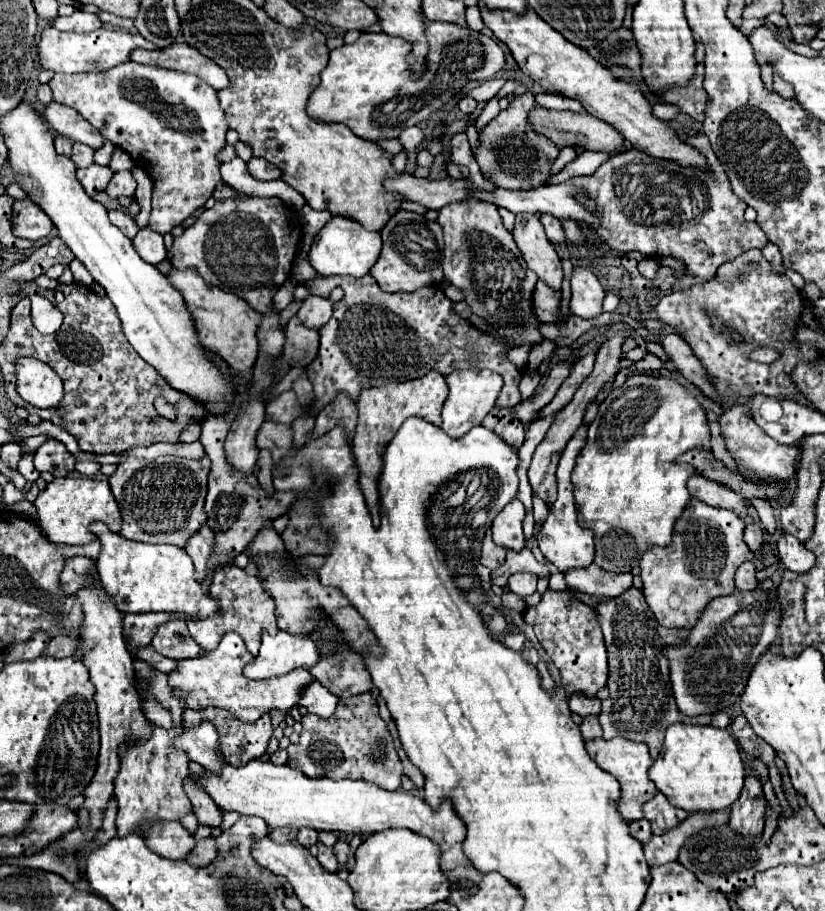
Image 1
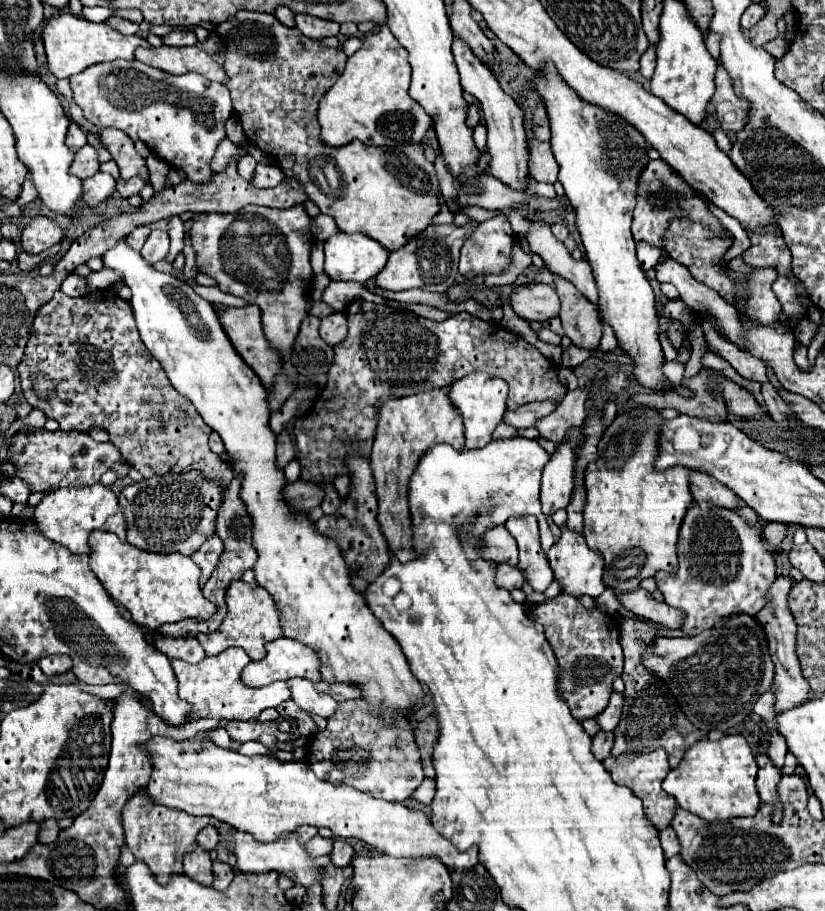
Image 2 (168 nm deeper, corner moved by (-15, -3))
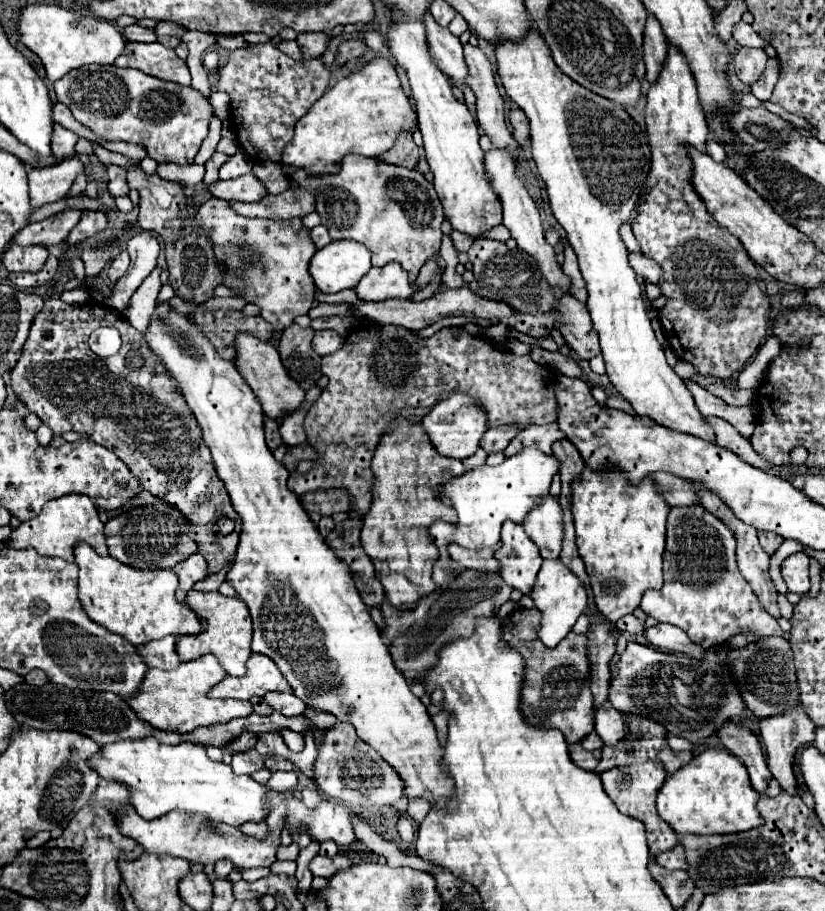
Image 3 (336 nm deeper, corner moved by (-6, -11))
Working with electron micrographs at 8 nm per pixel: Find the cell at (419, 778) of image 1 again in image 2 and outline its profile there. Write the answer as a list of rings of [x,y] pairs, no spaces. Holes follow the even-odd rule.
[[[429,715],[429,717],[421,719],[417,729],[415,729],[415,739],[417,739],[417,745],[421,749],[425,777],[433,777],[435,775],[433,763],[431,763],[431,755],[433,755],[433,745],[435,745],[435,735],[437,733],[439,733],[439,725],[435,723],[435,715]]]

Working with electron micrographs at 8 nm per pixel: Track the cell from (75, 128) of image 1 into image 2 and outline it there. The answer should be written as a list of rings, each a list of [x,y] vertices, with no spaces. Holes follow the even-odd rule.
[[[99,129],[99,133],[101,133],[101,143],[119,165],[121,177],[123,179],[143,177],[149,183],[149,171],[145,159],[135,151],[133,141],[119,129]]]

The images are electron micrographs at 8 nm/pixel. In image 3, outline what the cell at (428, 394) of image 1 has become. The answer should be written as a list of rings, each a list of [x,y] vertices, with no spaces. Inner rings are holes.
[[[396,417],[388,425],[388,431],[382,435],[382,439],[374,451],[370,469],[374,473],[372,505],[364,517],[364,527],[362,527],[362,537],[360,537],[362,547],[364,547],[366,555],[372,559],[372,563],[376,567],[376,575],[378,575],[390,603],[398,609],[406,609],[406,607],[412,607],[414,601],[420,599],[422,595],[428,595],[430,591],[434,591],[432,565],[434,565],[434,559],[438,559],[438,549],[432,547],[426,527],[430,527],[430,523],[434,523],[434,519],[454,519],[454,511],[450,511],[448,505],[440,503],[438,491],[434,491],[434,487],[438,487],[438,483],[442,483],[442,479],[450,479],[450,475],[460,475],[466,469],[464,469],[462,461],[448,459],[436,451],[436,447],[430,443],[426,429],[422,427],[422,421],[410,421],[404,417]]]

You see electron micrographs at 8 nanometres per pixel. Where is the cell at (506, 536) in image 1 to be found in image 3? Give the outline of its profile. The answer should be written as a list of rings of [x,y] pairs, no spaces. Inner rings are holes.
[[[504,523],[502,547],[496,551],[496,557],[500,561],[502,579],[510,587],[522,591],[524,595],[530,595],[542,565],[542,557],[536,543],[532,543],[520,523]]]

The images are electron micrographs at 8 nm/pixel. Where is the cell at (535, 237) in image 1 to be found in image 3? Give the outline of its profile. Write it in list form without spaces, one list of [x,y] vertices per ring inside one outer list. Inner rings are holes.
[[[564,293],[558,299],[558,313],[562,317],[558,331],[562,333],[566,345],[580,357],[590,359],[600,353],[598,333],[590,323],[586,305],[574,299],[570,293]]]

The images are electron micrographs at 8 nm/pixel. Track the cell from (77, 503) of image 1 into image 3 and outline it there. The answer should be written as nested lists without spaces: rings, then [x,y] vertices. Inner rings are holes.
[[[70,493],[54,501],[48,501],[40,515],[20,523],[20,527],[16,527],[10,535],[10,545],[16,549],[32,547],[42,555],[62,557],[66,561],[74,561],[74,545],[78,541],[86,541],[88,545],[92,545],[98,551],[98,555],[108,555],[104,523],[100,521],[92,499],[88,495],[78,495],[78,493]]]

